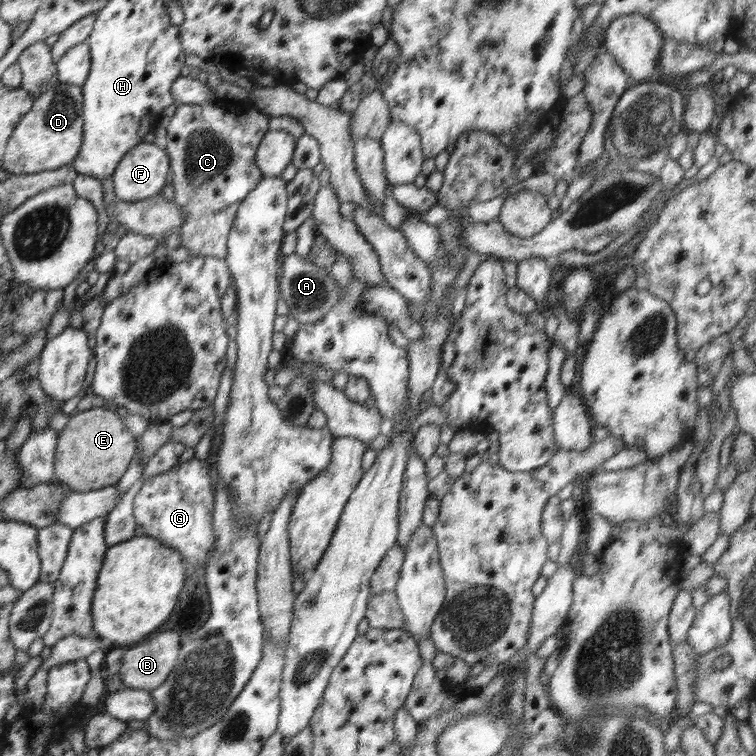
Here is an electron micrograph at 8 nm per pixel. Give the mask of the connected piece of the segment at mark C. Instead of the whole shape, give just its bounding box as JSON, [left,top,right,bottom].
[165,101,271,258]

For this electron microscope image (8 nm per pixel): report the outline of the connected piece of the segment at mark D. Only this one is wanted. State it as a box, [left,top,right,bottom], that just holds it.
[3,83,83,175]

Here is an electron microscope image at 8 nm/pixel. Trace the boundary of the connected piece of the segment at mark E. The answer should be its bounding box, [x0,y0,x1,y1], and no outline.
[54,407,137,491]

